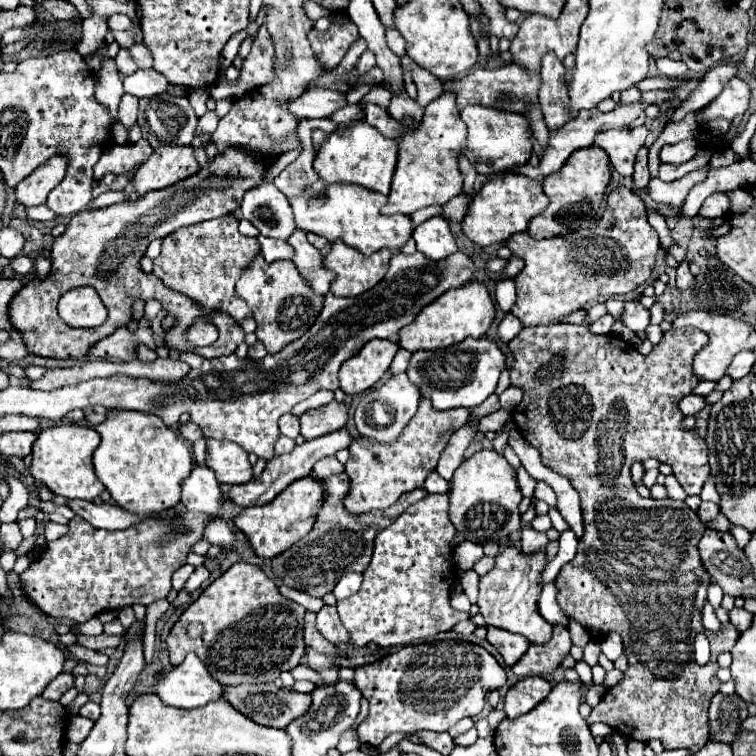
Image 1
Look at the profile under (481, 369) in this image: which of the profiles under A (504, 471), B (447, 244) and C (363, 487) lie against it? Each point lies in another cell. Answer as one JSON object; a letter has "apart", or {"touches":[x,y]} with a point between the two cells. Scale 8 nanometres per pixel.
{"A":"apart","B":"apart","C":{"touches":[446,408]}}

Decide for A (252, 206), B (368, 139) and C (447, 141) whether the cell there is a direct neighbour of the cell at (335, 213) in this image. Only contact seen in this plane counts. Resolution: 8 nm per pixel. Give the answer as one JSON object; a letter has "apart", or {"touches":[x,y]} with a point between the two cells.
{"A":{"touches":[293,214]},"B":{"touches":[354,183]},"C":{"touches":[391,213]}}

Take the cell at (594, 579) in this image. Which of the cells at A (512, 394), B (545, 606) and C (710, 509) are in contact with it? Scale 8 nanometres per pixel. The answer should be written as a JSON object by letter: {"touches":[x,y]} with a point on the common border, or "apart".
{"A":{"touches":[522,395]},"B":{"touches":[557,601]},"C":{"touches":[700,518]}}

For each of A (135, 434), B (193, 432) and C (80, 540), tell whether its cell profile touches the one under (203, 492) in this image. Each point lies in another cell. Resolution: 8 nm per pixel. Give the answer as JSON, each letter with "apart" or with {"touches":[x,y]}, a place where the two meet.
{"A":{"touches":[180,484]},"B":"apart","C":{"touches":[198,511]}}

